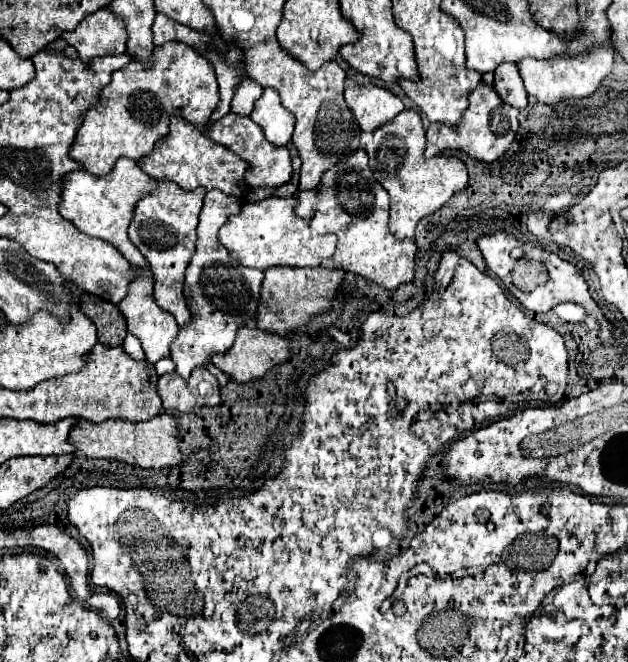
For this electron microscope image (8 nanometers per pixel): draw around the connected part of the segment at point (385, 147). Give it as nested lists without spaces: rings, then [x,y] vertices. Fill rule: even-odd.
[[[416,110],[400,112],[392,122],[374,132],[370,148],[364,148],[370,158],[370,170],[390,194],[390,230],[398,240],[414,240],[416,224],[440,210],[456,192],[468,184],[468,170],[456,156],[424,156],[424,126]]]

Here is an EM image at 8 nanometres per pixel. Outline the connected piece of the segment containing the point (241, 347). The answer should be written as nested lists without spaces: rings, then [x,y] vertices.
[[[244,326],[242,330],[238,330],[234,346],[224,356],[214,356],[212,364],[222,372],[226,372],[236,382],[250,382],[250,380],[262,378],[272,366],[286,362],[290,356],[292,356],[292,348],[284,336]]]

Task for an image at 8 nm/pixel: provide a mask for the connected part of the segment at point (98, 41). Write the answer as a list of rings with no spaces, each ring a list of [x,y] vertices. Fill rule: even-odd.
[[[98,10],[84,18],[76,30],[64,32],[62,38],[78,50],[78,58],[90,66],[98,56],[112,56],[126,52],[126,28],[112,12]]]

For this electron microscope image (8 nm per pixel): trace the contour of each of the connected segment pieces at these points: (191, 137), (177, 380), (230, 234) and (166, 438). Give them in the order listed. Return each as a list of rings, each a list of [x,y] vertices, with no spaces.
[[[180,116],[170,118],[170,132],[168,136],[156,146],[156,150],[142,158],[138,166],[156,180],[168,180],[178,184],[182,190],[194,190],[198,186],[206,190],[222,190],[224,194],[232,194],[244,198],[248,192],[248,184],[244,182],[244,172],[248,170],[248,162],[244,162],[238,154],[228,150],[226,146],[212,142],[206,134],[194,128]]]
[[[208,368],[192,372],[190,380],[180,378],[176,372],[158,378],[158,394],[164,410],[192,412],[196,406],[216,406],[220,402],[220,386]]]
[[[264,198],[260,202],[244,204],[240,214],[232,216],[228,224],[220,228],[220,242],[230,252],[230,256],[248,268],[268,270],[274,266],[292,268],[316,268],[322,260],[330,258],[336,250],[336,236],[314,236],[308,222],[294,214],[296,198]]]
[[[162,414],[148,422],[128,422],[128,420],[104,420],[100,424],[78,420],[78,426],[70,432],[70,442],[90,458],[108,458],[126,462],[138,468],[164,470],[182,464],[182,454],[178,450],[176,438],[176,418]]]

